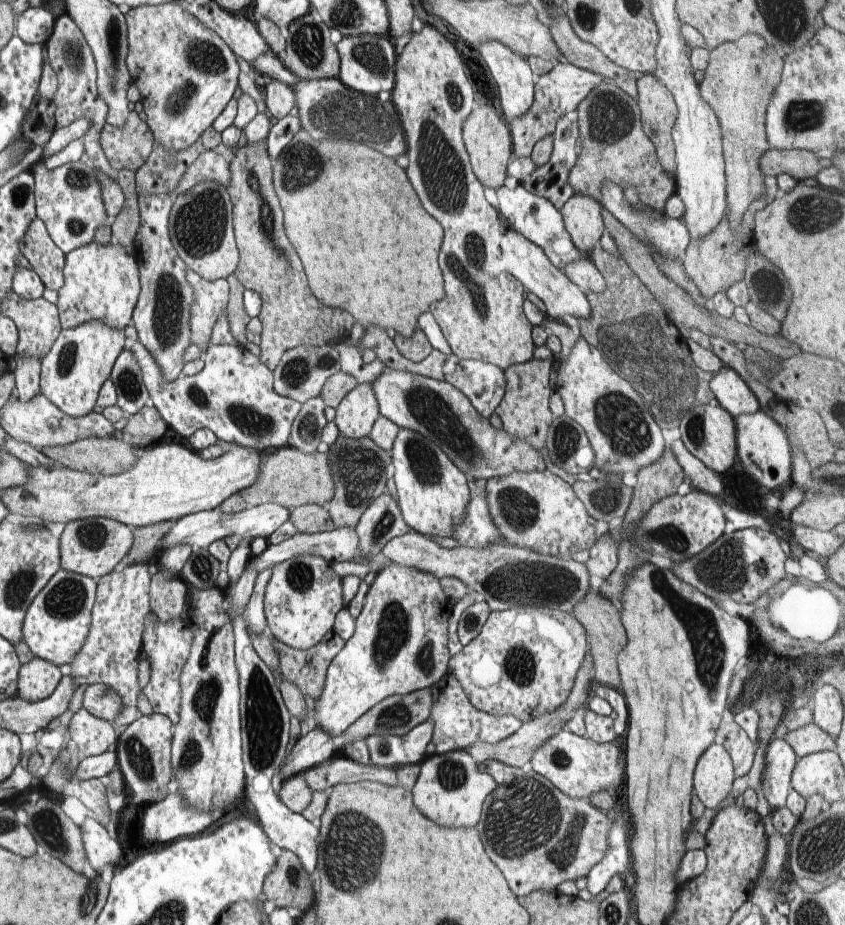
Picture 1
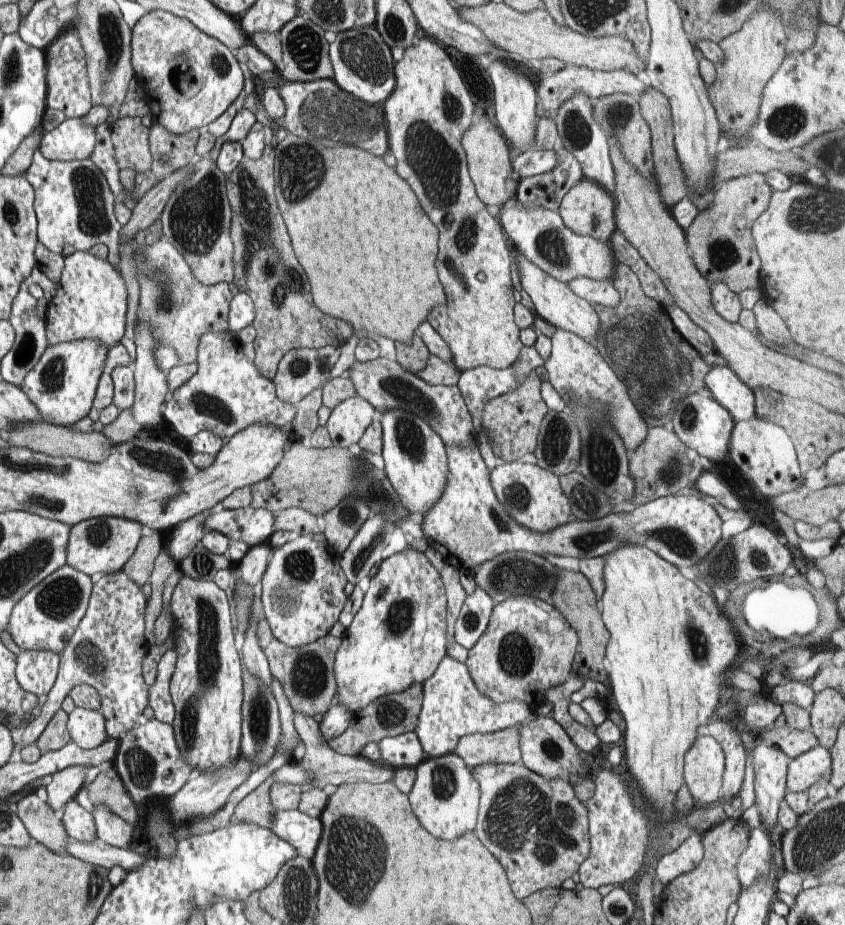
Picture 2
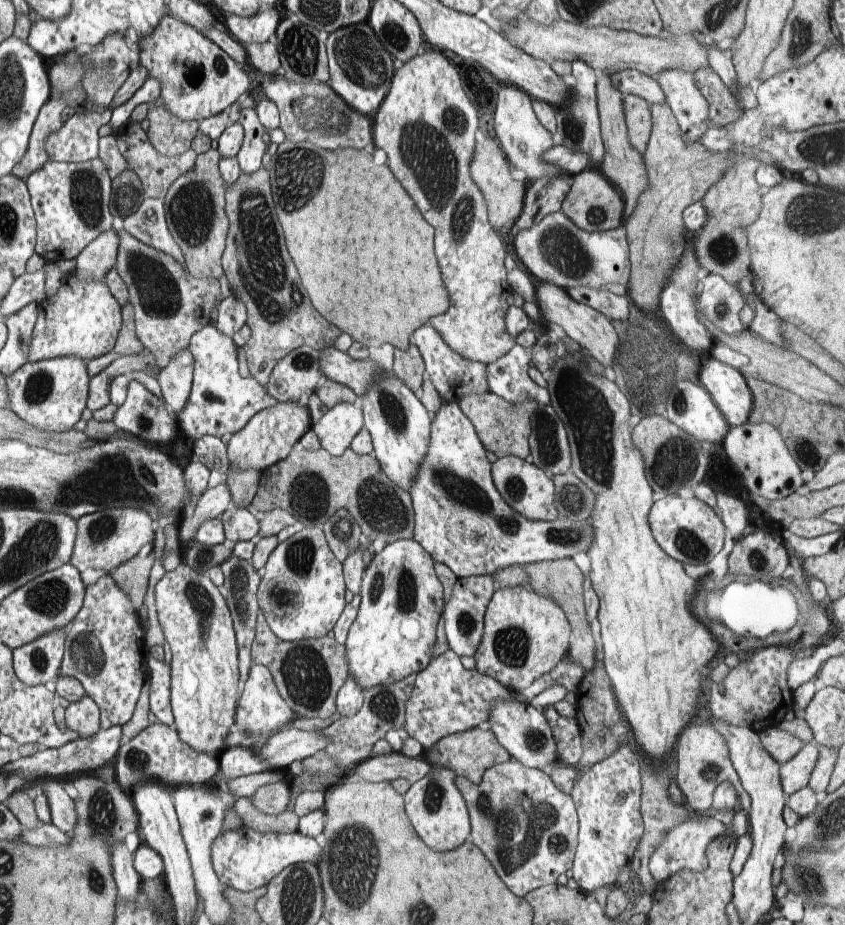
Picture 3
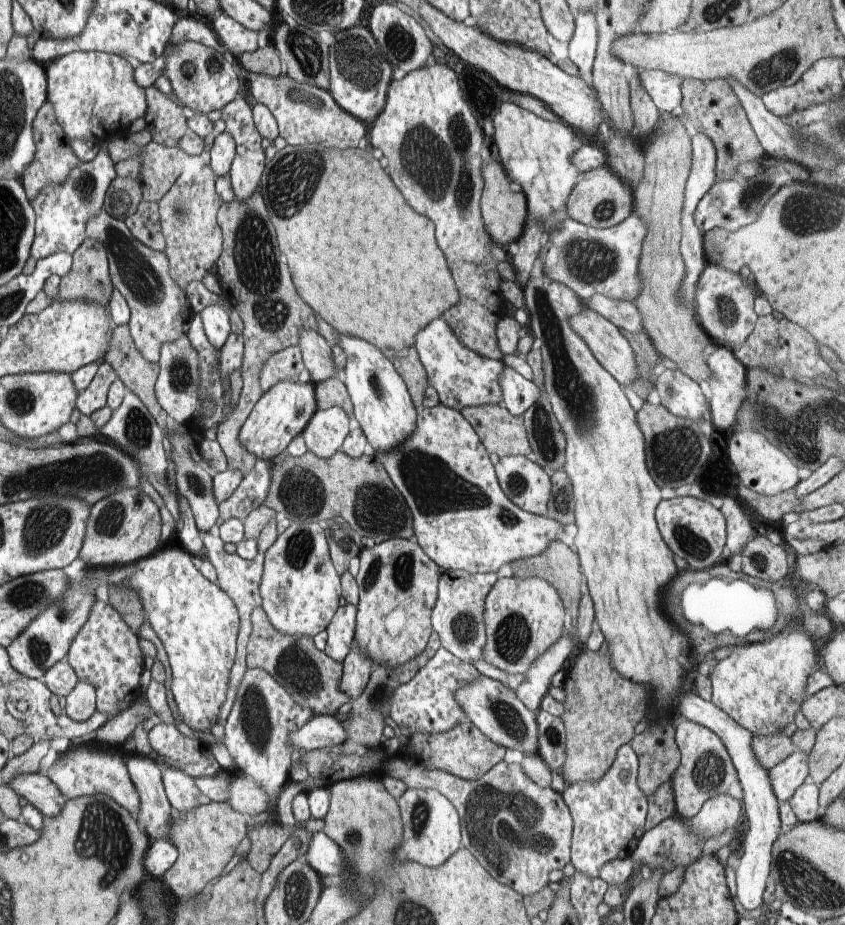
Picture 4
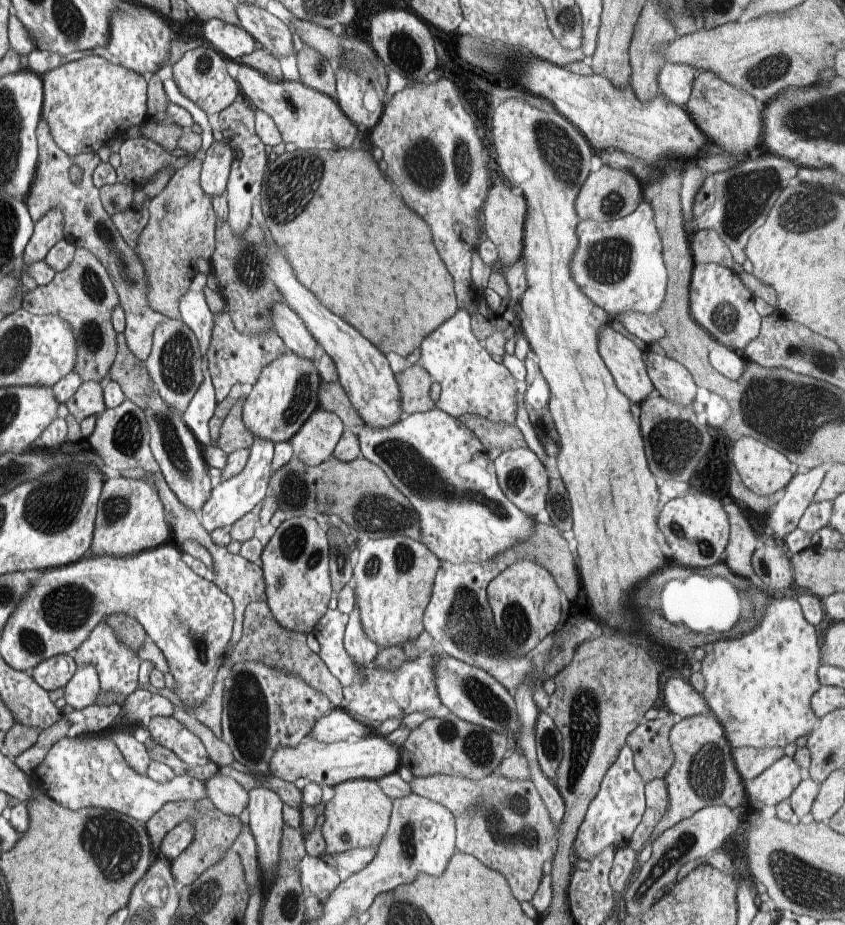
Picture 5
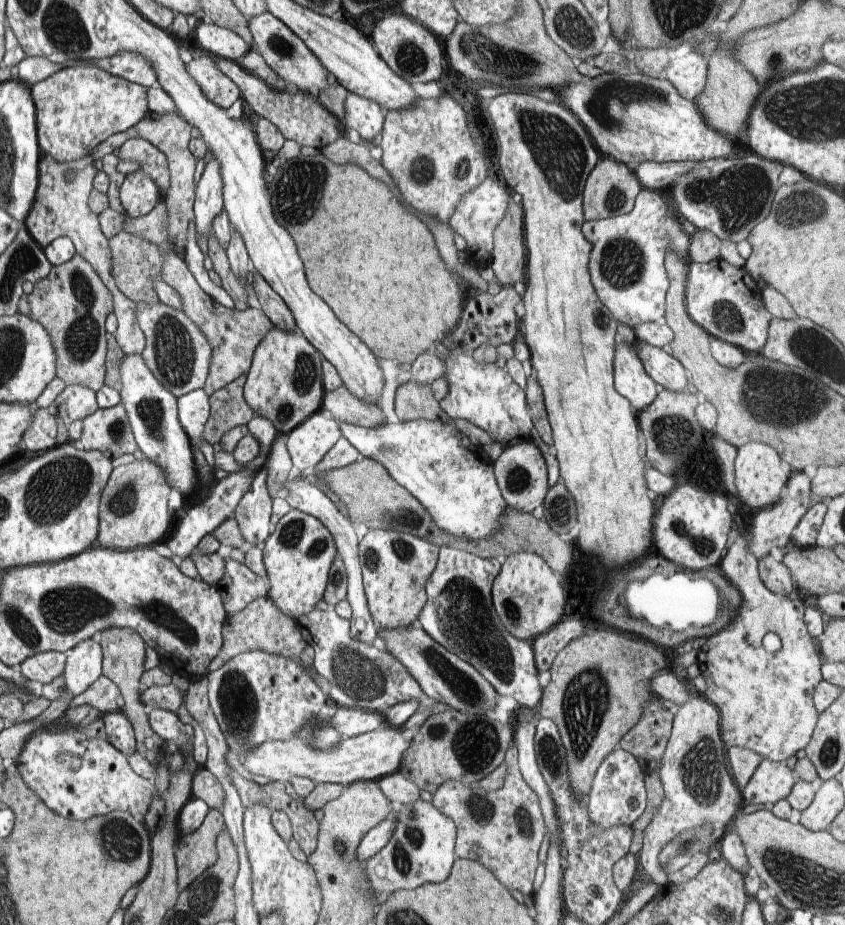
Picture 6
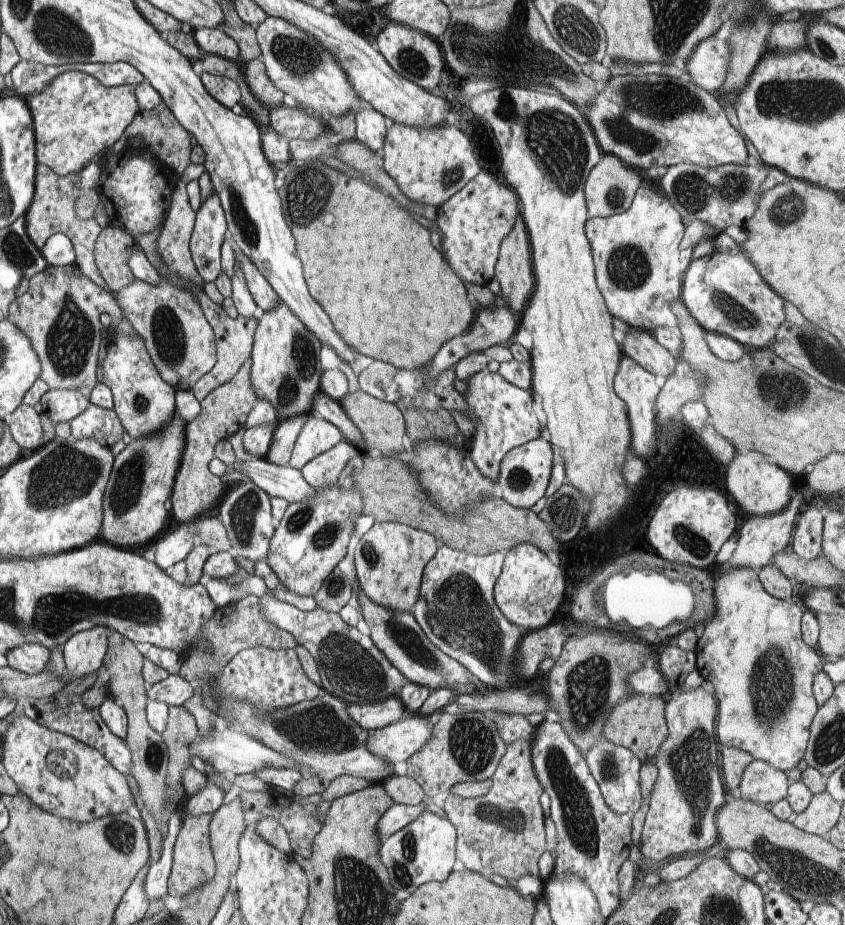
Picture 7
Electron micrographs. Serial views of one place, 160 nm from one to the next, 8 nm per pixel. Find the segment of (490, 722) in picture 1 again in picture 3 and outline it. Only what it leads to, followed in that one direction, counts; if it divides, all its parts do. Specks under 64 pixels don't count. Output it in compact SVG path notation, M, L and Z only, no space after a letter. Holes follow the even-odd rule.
M452 649L436 655L416 677L415 687L406 703L404 729L418 740L424 751L436 746L445 736L486 726L493 706L498 701L514 700L513 692L497 680L480 674L476 669L466 669Z

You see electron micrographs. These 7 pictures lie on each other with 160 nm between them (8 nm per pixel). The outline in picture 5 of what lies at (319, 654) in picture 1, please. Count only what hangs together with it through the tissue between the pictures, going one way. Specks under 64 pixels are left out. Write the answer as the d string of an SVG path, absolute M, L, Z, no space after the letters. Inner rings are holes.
M254 601L248 604L245 610L245 619L243 620L243 635L240 642L233 648L232 651L228 650L227 655L236 663L258 661L274 668L282 669L291 675L298 675L304 682L307 682L314 690L324 693L331 706L334 709L340 709L343 706L344 693L342 683L333 676L328 670L326 663L320 658L320 655L313 652L306 643L306 634L297 633L296 631L289 631L284 628L274 618L267 601Z

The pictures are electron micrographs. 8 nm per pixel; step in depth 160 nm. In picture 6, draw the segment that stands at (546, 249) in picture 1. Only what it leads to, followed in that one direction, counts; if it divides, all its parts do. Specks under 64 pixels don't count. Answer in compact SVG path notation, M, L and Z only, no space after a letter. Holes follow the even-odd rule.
M643 188L635 198L633 209L630 212L624 216L596 220L596 222L585 221L582 225L582 232L592 247L588 270L594 290L599 296L600 302L610 310L617 322L624 322L633 329L637 324L663 321L665 296L669 289L665 256L670 251L676 251L680 256L688 257L690 229L672 212L662 196L658 192Z

